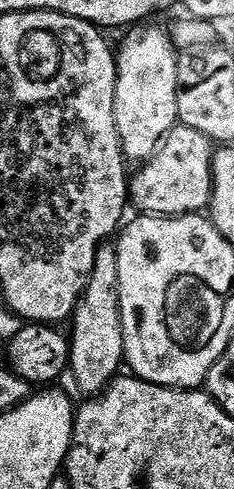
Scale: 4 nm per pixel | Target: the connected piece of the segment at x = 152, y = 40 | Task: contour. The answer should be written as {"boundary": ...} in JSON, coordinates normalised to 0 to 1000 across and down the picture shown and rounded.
{"boundary":[[[585,53],[534,82],[500,119],[491,241],[538,329],[654,325],[722,270],[765,254],[752,217],[765,100],[735,72],[688,57]]]}

